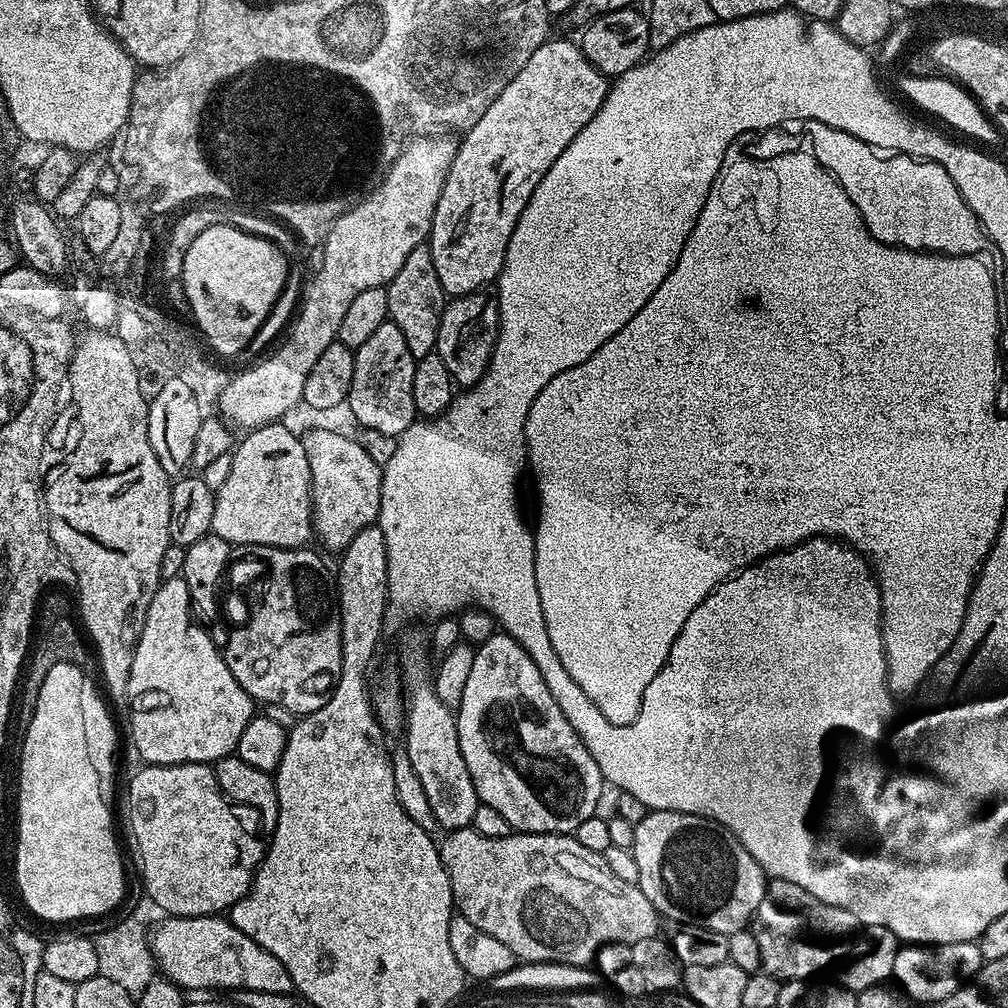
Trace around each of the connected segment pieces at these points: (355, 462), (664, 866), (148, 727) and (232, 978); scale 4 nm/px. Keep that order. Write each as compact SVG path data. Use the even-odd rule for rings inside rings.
M308 428L300 436L302 450L310 462L312 487L312 530L333 554L343 552L358 530L373 527L380 519L382 465L374 462L359 439L332 428Z
M650 810L646 818L642 818L642 822L635 825L631 849L634 862L638 862L638 884L642 894L650 898L661 917L683 924L706 926L727 936L751 925L752 917L758 910L758 902L762 902L764 897L766 877L758 862L754 862L742 842L738 842L738 838L734 838L721 824L716 824L706 816L670 810Z
M183 575L164 580L156 589L154 598L150 602L150 610L146 614L146 622L142 626L142 634L138 638L135 648L132 650L132 665L130 666L130 682L128 683L128 704L132 708L132 744L136 747L138 755L144 759L145 765L149 764L207 764L221 760L223 756L233 755L238 746L238 738L242 738L242 730L246 730L246 720L254 715L254 701L236 686L234 674L222 663L222 652L210 637L204 632L205 629L194 619L192 603L190 602L190 590L186 590L186 582Z
M168 916L150 932L150 947L159 971L181 990L188 988L236 988L240 992L289 995L292 979L254 938L242 934L231 919L218 916Z

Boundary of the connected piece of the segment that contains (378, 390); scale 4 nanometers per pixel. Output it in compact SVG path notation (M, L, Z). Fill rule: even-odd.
M389 322L378 326L374 335L355 349L355 353L354 382L350 382L346 408L352 411L360 428L400 437L418 416L414 406L414 366L417 360L406 346L406 337L398 326Z

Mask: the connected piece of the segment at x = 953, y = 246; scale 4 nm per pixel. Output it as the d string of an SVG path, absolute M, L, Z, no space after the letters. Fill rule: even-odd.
M817 120L803 121L802 128L808 135L807 147L813 158L840 183L842 190L850 194L850 202L858 206L858 214L866 222L870 234L878 242L889 244L892 248L910 248L922 252L935 252L942 256L975 256L983 253L986 237L980 220L966 206L954 178L950 178L948 169L938 166L933 160L918 160L915 155L881 154L866 142L846 134L826 122Z

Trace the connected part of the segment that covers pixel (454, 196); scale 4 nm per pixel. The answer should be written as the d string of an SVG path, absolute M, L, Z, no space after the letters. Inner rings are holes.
M550 38L545 44L538 46L538 50L534 50L534 54L530 54L526 66L522 66L522 70L518 70L518 74L508 83L506 90L502 90L502 94L498 94L498 98L487 101L482 118L478 118L478 122L474 122L474 126L463 133L464 140L462 136L459 141L456 157L450 166L450 174L446 174L446 186L442 186L442 194L438 198L438 206L434 210L430 247L434 258L434 270L438 270L438 282L442 282L442 290L445 294L453 297L479 292L487 289L500 275L506 258L506 246L510 246L510 234L514 234L514 226L518 226L518 218L522 214L522 210L526 210L526 202L530 202L530 194L534 194L534 186L538 186L538 182L542 182L542 174L546 174L546 170L550 170L550 166L554 166L554 162L558 162L558 154L562 154L562 150L566 150L566 146L570 146L570 142L574 142L574 138L578 138L578 130L582 130L582 126L586 126L586 122L590 122L590 118L594 118L594 114L598 114L609 87L609 77L604 76L585 58L579 43L572 41L571 44L568 40Z

